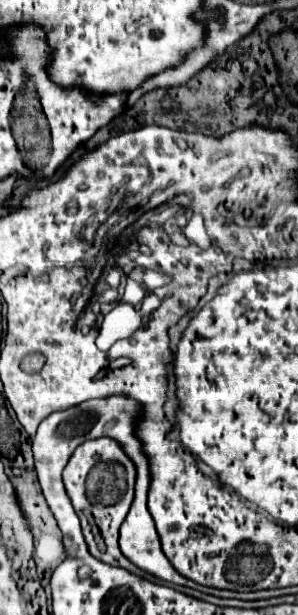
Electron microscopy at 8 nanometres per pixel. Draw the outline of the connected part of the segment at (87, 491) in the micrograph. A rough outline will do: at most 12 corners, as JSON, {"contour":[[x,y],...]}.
{"contour":[[112,438],[68,492],[94,518],[92,554],[148,578],[118,548],[136,466]]}

